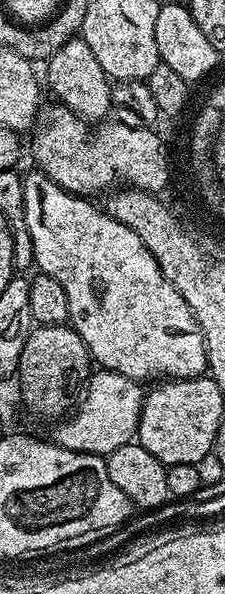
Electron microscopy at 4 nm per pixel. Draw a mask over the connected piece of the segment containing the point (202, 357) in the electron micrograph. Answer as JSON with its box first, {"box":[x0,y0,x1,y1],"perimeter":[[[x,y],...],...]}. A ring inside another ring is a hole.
{"box":[22,173,207,384],"perimeter":[[[27,173],[22,183],[24,216],[28,220],[28,233],[32,235],[34,265],[64,288],[68,296],[69,325],[73,326],[80,340],[84,340],[91,359],[101,369],[120,372],[139,384],[151,380],[203,377],[207,373],[206,345],[200,324],[184,296],[172,288],[144,240],[105,209],[98,207],[97,210],[89,197],[60,188],[48,180],[46,174],[33,173]]]}

